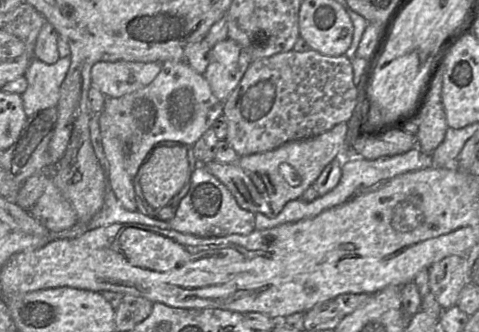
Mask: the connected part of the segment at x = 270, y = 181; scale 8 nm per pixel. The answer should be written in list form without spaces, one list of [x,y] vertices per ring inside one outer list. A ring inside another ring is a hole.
[[[342,122],[320,135],[290,141],[271,151],[238,157],[232,163],[213,160],[201,166],[229,189],[242,209],[274,218],[289,201],[301,198],[329,163],[351,154],[347,151],[347,130],[347,123]]]

